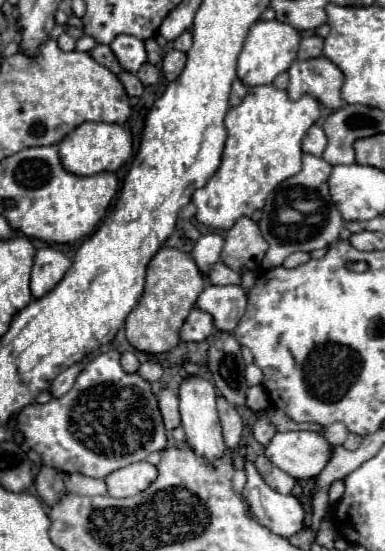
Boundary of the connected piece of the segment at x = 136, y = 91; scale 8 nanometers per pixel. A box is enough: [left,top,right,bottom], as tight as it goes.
[118,70,144,96]

